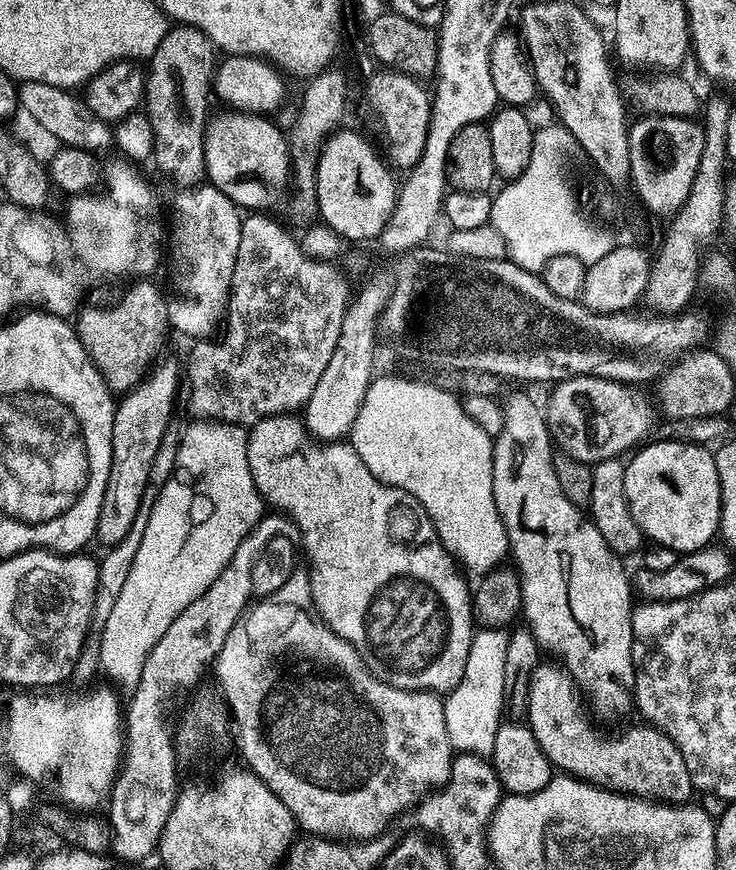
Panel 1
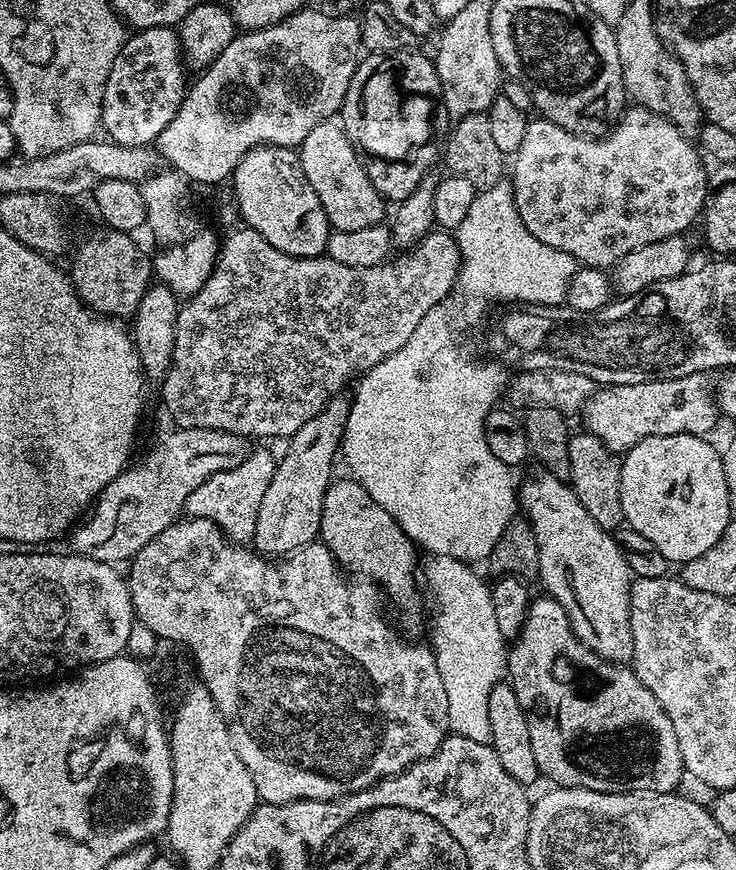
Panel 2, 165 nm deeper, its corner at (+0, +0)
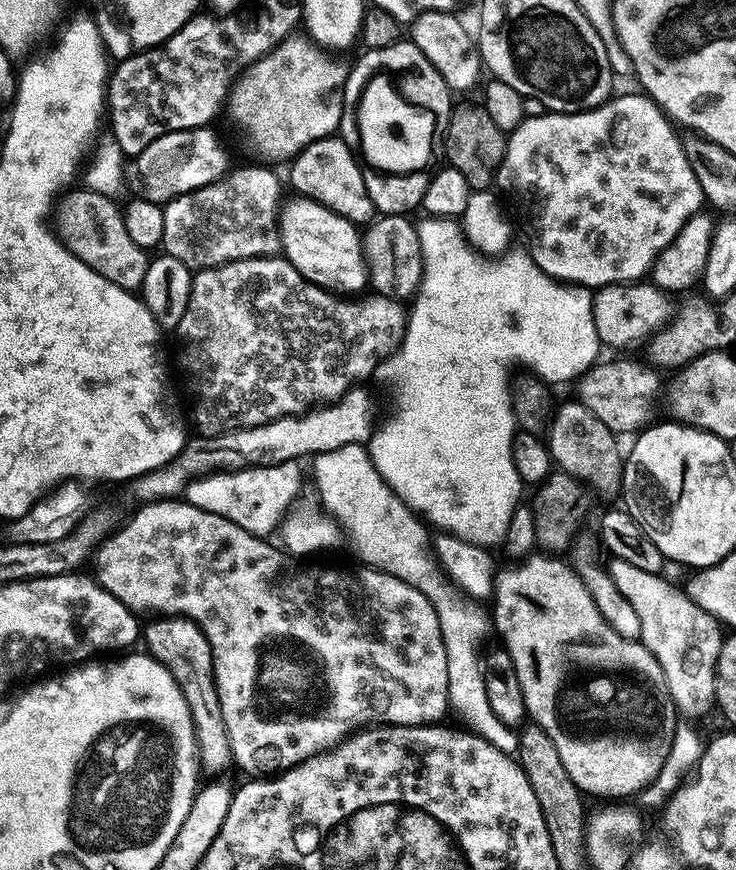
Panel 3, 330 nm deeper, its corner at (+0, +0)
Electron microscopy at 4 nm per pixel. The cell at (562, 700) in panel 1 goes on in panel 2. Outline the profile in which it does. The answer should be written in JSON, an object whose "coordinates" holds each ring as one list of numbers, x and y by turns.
{"coordinates":[[547,594,541,597,541,600,533,599,528,605,528,617,524,623,524,629,507,649,506,669,507,679,512,689,518,694,518,702,522,702,522,710,526,710,526,718,530,726,530,746,534,746,534,758,540,767,541,777,549,776,553,785,562,788,589,788,595,792,637,792,638,790,676,792,679,789,680,779,685,779,686,776,682,750,678,750,678,734,674,734,674,725,671,724,670,717,666,715,666,710,662,710,658,698,654,698,654,694,636,677,631,667,620,662,603,660,601,656,594,654,594,650,590,650,590,646,583,644,578,634,574,632,570,618,566,610,562,610,560,603]]}

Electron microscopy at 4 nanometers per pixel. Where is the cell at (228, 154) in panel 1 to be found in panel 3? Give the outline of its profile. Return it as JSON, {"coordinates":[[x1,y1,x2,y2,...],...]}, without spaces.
{"coordinates":[[292,198,283,205,280,210,280,247,283,259,289,260,293,266,319,288,326,288,337,294,360,294,365,291,369,283,369,270,364,261,361,248,361,233,357,225,350,223,346,218,339,216,337,212,331,212,329,208,323,208,317,200,307,198]]}

